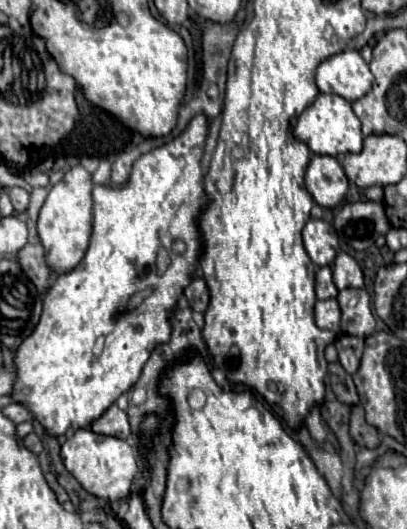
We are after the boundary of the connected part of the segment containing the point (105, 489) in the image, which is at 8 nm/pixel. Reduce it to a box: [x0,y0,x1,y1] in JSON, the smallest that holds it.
[61,429,137,499]

